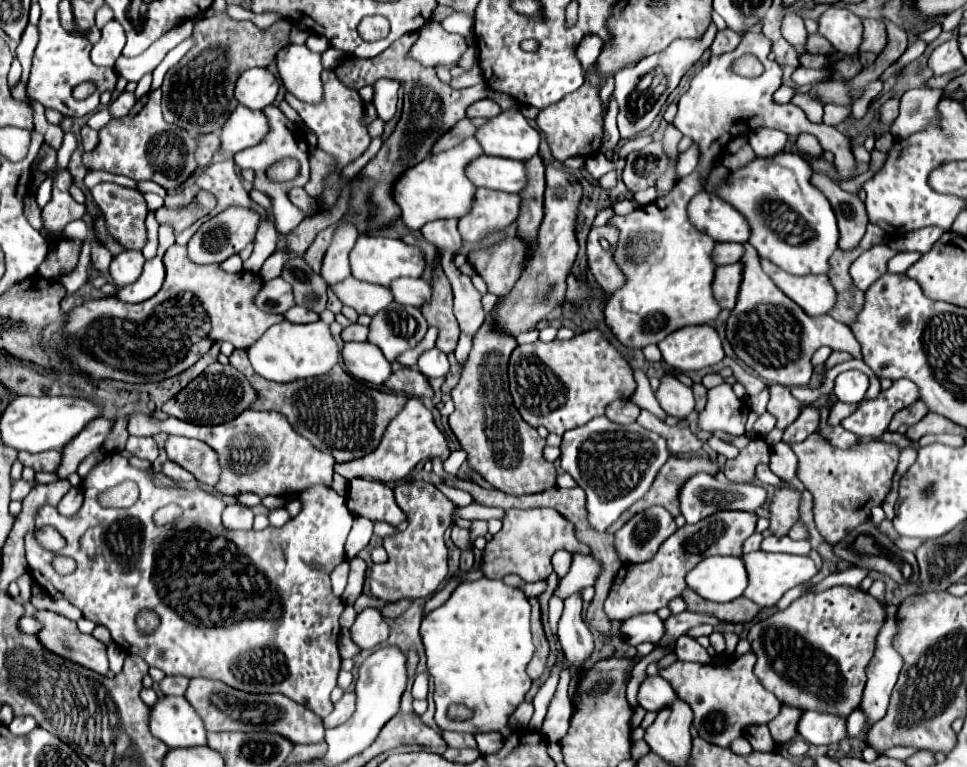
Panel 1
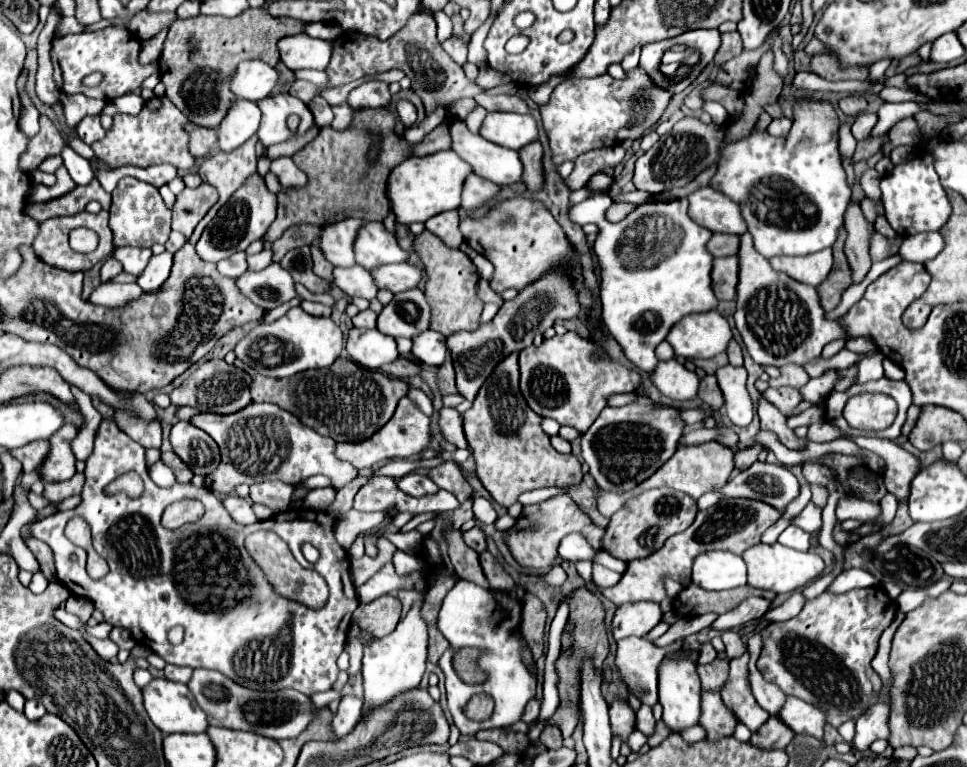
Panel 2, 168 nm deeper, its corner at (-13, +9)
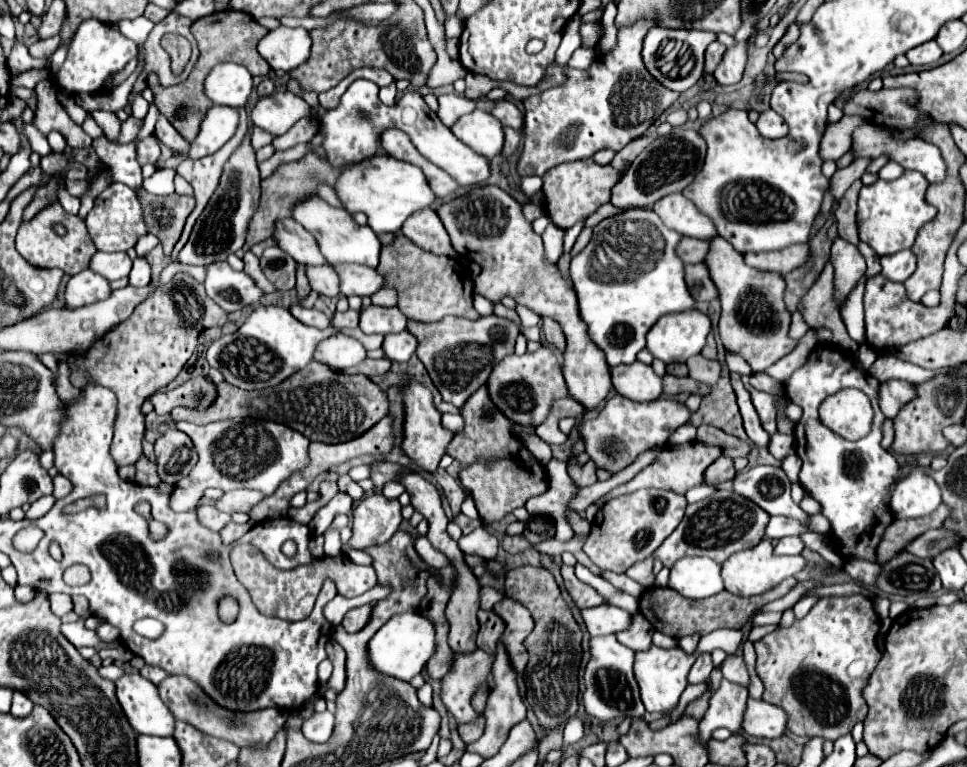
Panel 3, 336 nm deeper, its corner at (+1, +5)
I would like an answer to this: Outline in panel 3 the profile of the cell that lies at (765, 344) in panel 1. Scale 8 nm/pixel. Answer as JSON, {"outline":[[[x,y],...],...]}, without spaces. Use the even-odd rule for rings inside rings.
{"outline":[[[714,236],[710,240],[710,250],[704,262],[720,294],[722,314],[718,332],[726,350],[740,354],[754,372],[762,372],[798,346],[798,340],[788,338],[790,312],[784,306],[786,284],[780,274],[750,268],[742,254],[736,252],[722,236]]]}

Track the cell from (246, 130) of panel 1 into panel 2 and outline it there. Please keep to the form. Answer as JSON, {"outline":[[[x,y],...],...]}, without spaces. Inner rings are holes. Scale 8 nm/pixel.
{"outline":[[[236,100],[236,106],[226,114],[224,122],[218,126],[218,144],[224,152],[242,146],[248,138],[258,132],[260,108],[250,100]]]}

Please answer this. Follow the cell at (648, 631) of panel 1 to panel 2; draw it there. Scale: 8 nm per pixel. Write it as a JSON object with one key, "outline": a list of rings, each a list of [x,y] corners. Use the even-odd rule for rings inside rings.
{"outline":[[[634,602],[628,606],[620,606],[612,620],[614,638],[628,636],[646,636],[656,624],[662,622],[662,610],[656,602]]]}

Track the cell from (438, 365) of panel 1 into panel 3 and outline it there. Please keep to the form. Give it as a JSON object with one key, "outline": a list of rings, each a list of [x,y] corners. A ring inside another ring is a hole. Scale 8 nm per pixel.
{"outline":[[[404,330],[398,334],[386,334],[382,350],[386,358],[390,358],[392,362],[408,362],[410,356],[416,352],[416,346],[418,346],[416,338],[408,334],[408,330]]]}

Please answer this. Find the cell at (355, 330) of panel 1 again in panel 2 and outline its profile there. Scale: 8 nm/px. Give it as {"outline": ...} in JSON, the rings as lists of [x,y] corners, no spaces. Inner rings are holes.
{"outline":[[[368,308],[368,310],[364,310],[364,312],[358,312],[354,318],[352,318],[352,322],[354,322],[354,326],[356,328],[376,328],[376,314]]]}

